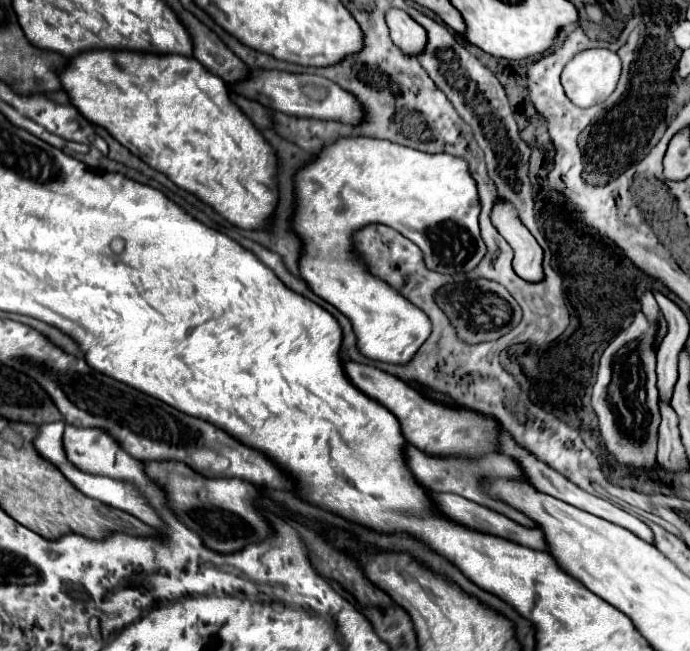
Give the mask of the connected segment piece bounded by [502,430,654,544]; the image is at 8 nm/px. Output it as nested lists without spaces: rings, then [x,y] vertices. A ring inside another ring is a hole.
[[[502,430],[502,454],[510,454],[510,456],[514,456],[514,458],[520,462],[524,474],[528,476],[530,484],[532,484],[538,492],[550,494],[550,496],[554,496],[554,498],[558,498],[558,500],[562,500],[562,502],[568,502],[568,504],[572,504],[572,506],[576,506],[576,508],[580,508],[580,510],[584,510],[584,512],[590,512],[590,514],[600,516],[600,518],[606,518],[606,520],[610,520],[612,524],[624,526],[624,528],[628,528],[630,532],[634,532],[638,538],[646,540],[648,544],[654,544],[654,534],[650,532],[650,528],[648,528],[640,518],[632,516],[630,512],[626,512],[626,510],[622,510],[622,508],[618,508],[618,506],[614,506],[612,502],[608,502],[608,500],[604,500],[604,498],[600,498],[600,496],[594,496],[594,494],[588,494],[588,492],[580,490],[576,484],[572,484],[572,482],[570,482],[568,478],[564,478],[562,474],[554,472],[550,466],[546,466],[544,462],[540,462],[540,460],[534,458],[532,454],[522,452],[522,448],[512,440],[512,436],[510,436],[506,430]]]

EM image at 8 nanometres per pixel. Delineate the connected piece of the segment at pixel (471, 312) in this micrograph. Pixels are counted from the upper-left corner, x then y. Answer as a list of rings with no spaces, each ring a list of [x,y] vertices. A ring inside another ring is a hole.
[[[478,278],[478,280],[464,280],[456,284],[446,284],[434,292],[434,302],[446,312],[450,324],[454,324],[454,330],[458,338],[466,344],[480,344],[480,342],[494,342],[508,334],[516,324],[522,320],[522,308],[510,296],[502,284]]]

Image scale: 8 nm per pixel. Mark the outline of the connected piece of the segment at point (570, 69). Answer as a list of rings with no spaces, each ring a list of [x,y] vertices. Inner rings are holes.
[[[592,48],[576,54],[562,70],[562,86],[566,96],[580,108],[590,108],[600,102],[604,102],[618,86],[622,74],[622,62],[620,56],[606,48]]]

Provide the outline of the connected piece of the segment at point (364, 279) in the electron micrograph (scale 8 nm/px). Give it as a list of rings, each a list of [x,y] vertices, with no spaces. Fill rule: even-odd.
[[[342,138],[336,144],[324,148],[314,162],[304,166],[296,174],[296,194],[298,194],[298,210],[294,216],[294,230],[304,240],[304,254],[300,260],[300,272],[306,284],[326,302],[336,306],[344,316],[350,318],[356,338],[358,350],[372,360],[388,362],[388,364],[406,364],[414,358],[418,348],[430,336],[430,320],[420,314],[404,316],[404,300],[388,298],[388,288],[382,280],[370,276],[370,272],[354,260],[352,250],[352,232],[358,228],[380,222],[392,226],[406,238],[410,238],[422,252],[424,262],[430,270],[454,274],[472,270],[482,256],[486,254],[486,246],[480,238],[478,214],[480,214],[480,198],[474,178],[470,176],[466,160],[450,154],[426,154],[414,148],[406,148],[394,142],[376,140],[376,138]]]

